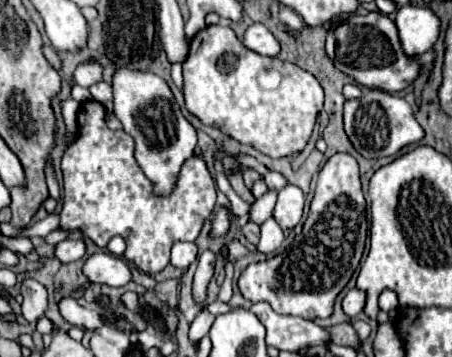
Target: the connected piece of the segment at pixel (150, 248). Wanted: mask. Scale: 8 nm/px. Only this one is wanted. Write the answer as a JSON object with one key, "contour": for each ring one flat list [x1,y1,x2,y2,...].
{"contour":[[83,102,77,112,77,126,79,134,75,142,65,150,61,158,61,172,63,172,63,206,61,206,61,228,63,230,79,230,85,238,93,240,99,248,105,248,113,236,121,236,127,242,125,260,137,266,145,274,157,274,169,264,169,250,173,242,187,240,195,242,199,236,203,222,211,216,215,208,215,182,203,162,201,156,191,156,183,162,177,184,171,194,159,196,153,192,153,182,143,174,135,160,135,142,123,130,109,130,105,124,105,108,95,102]]}

